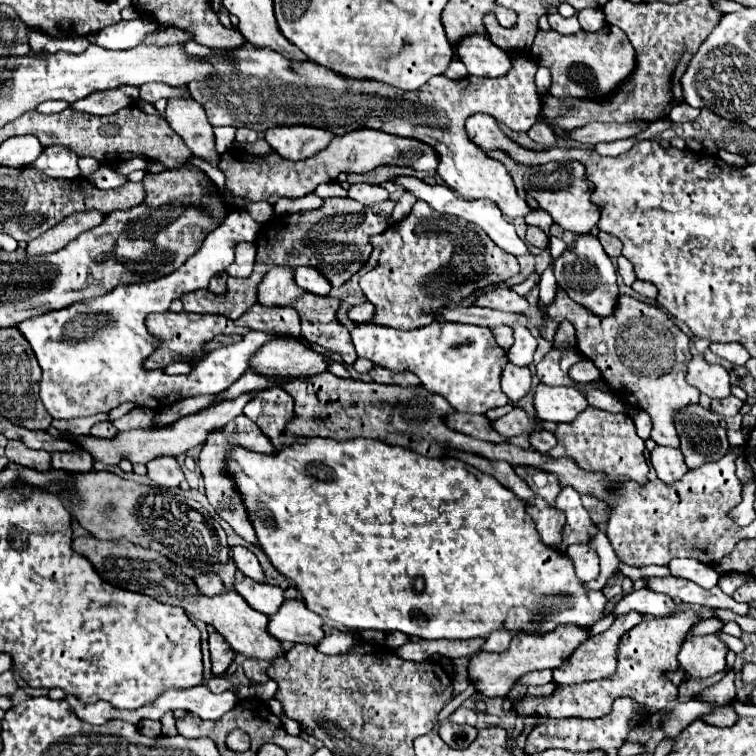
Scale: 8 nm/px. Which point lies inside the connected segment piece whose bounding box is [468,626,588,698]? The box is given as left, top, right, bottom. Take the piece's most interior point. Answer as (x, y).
(492, 675)

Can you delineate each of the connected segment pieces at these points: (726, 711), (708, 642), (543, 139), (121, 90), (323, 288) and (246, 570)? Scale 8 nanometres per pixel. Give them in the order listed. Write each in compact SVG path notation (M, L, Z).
M722 706L722 708L716 708L716 710L708 712L708 714L704 714L702 720L706 724L712 724L712 726L732 726L732 724L736 724L738 714L732 708Z
M688 636L682 642L678 660L690 678L708 678L724 672L728 646L716 636Z
M536 120L536 124L528 130L528 136L530 136L534 142L544 144L546 148L552 148L552 146L554 146L554 140L556 140L550 124L544 122L544 120Z
M118 86L112 90L92 92L90 96L78 100L72 104L74 110L90 112L90 114L112 114L120 108L126 108L128 104L134 104L138 100L138 88L136 86Z
M310 266L296 268L294 280L296 280L296 286L300 286L302 290L312 292L316 296L328 296L328 292L330 292L328 280L316 268L310 268Z
M234 546L234 548L232 548L232 560L234 560L236 568L238 568L244 576L248 576L248 578L252 578L252 580L256 580L256 582L262 582L262 580L264 580L262 566L260 566L258 558L256 558L248 548L244 548L244 546Z

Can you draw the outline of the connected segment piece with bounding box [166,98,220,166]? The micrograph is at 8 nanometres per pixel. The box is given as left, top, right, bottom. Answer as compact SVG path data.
M168 98L166 122L184 140L194 156L218 166L220 156L214 150L214 132L204 108L192 98Z

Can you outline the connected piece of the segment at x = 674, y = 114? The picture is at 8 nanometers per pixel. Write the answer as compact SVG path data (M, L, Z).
M683 102L672 108L669 118L674 124L682 124L684 122L694 122L699 114L700 109L692 108L692 106Z

